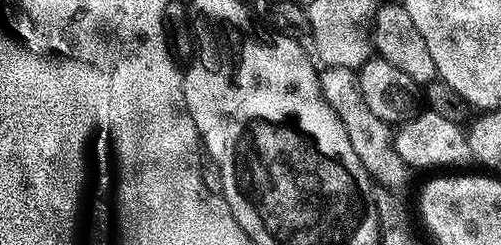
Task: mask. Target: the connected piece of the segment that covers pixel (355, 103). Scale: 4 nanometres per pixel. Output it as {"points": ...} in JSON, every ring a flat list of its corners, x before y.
{"points":[[328,65,319,72,318,82,322,98,328,103,328,107,332,107,332,111,336,111,340,123,344,123,344,131,348,131,348,139,352,142,352,151,356,151,356,159,364,163,371,181,385,189,401,190,401,185,412,176,412,170,396,151,391,126,376,119,376,115,372,115,372,110,368,108,368,103,364,103,357,72,348,67]]}

